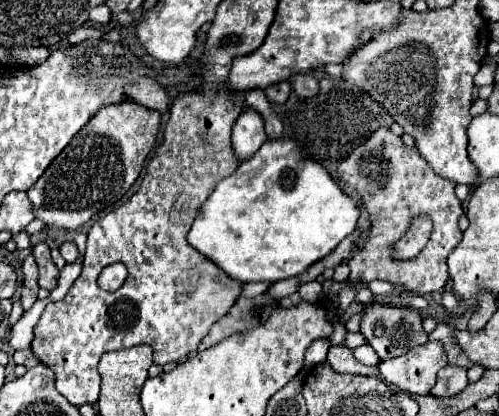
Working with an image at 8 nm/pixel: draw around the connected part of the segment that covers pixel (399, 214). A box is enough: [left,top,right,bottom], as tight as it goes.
[338,128,464,294]

